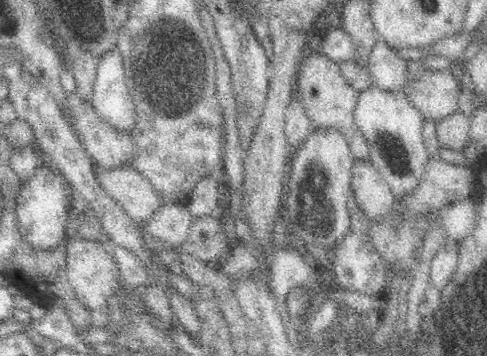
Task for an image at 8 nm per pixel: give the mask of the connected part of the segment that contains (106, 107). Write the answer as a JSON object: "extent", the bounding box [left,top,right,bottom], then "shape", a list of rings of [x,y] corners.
{"extent":[90,48,135,131],"shape":[[[116,48],[100,57],[91,84],[90,103],[101,121],[125,131],[134,125],[135,111],[122,64],[122,56]]]}

